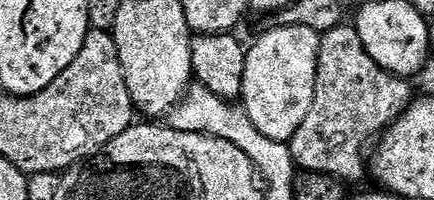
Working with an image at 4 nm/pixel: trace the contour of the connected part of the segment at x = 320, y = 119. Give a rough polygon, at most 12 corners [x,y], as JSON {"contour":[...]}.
{"contour":[[357,27],[318,42],[297,167],[368,176],[372,145],[412,103]]}

